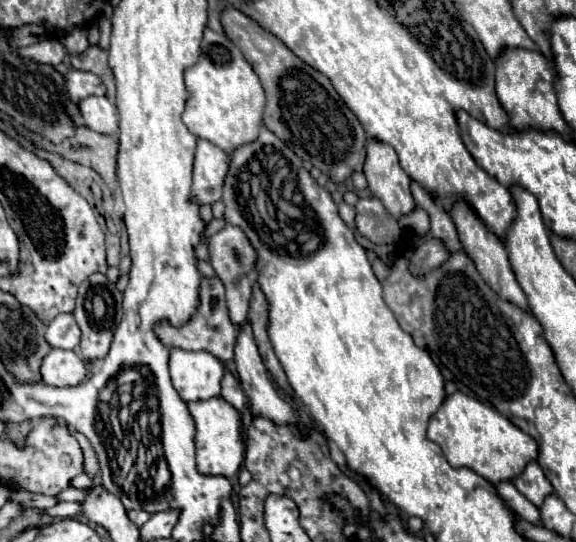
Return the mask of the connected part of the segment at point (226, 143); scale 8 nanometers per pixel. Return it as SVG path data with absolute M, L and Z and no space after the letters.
M205 29L199 61L185 71L185 85L191 93L183 111L187 129L217 145L225 153L235 151L243 143L253 143L259 137L265 111L265 91L253 67L243 59L243 53L231 39L211 29Z

